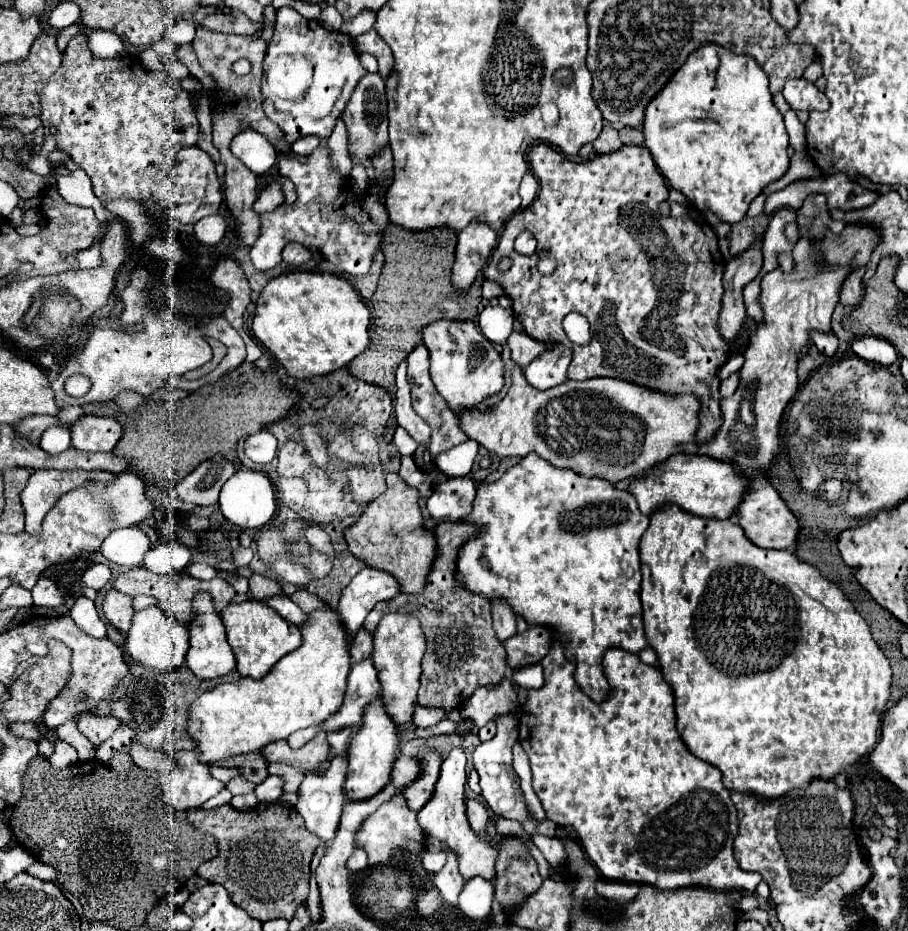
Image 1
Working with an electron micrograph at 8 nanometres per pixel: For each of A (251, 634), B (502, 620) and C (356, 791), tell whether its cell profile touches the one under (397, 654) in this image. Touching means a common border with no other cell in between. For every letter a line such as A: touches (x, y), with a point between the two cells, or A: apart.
A: apart
B: apart
C: touches (389, 714)

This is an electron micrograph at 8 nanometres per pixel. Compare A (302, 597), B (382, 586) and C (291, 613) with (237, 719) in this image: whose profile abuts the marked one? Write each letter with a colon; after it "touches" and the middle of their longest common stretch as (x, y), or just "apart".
A: touches (319, 609)
B: touches (342, 624)
C: touches (307, 621)

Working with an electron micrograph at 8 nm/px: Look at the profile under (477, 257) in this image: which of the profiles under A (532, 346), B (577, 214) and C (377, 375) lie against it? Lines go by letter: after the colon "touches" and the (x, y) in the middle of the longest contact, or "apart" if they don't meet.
A: apart
B: touches (491, 253)
C: touches (451, 272)

